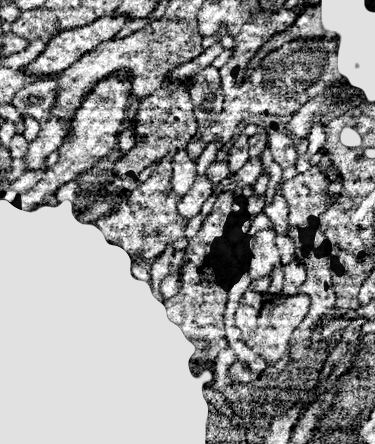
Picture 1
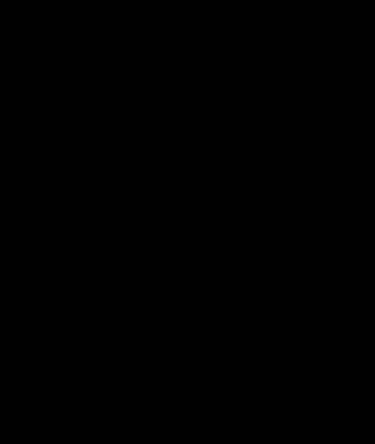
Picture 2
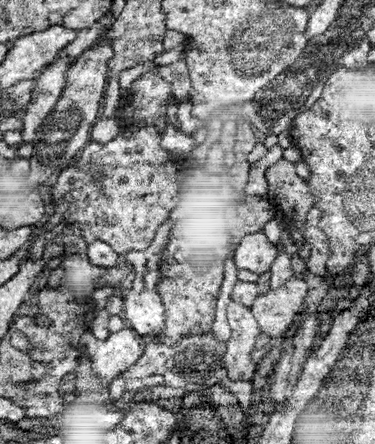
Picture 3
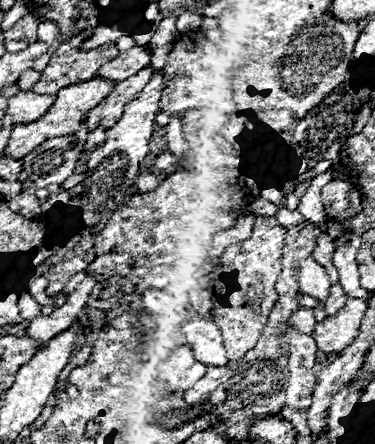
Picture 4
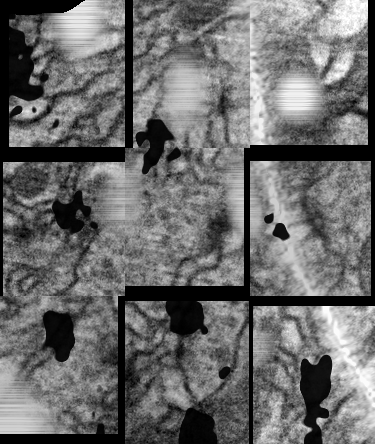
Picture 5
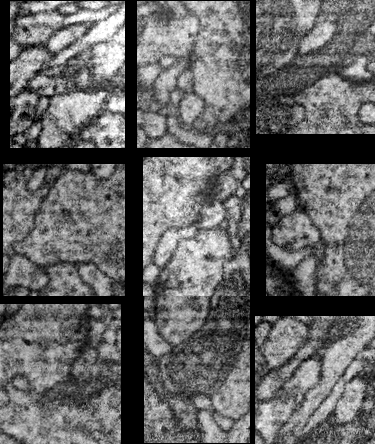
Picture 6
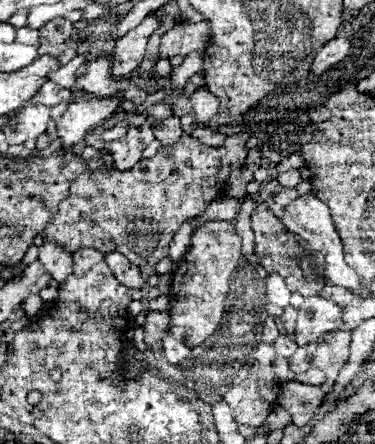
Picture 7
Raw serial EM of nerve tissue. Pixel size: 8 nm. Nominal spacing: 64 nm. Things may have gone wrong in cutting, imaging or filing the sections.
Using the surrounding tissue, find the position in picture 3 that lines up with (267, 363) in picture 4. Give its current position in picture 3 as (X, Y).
(209, 340)

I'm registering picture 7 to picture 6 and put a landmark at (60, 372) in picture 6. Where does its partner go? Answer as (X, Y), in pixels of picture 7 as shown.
(97, 368)

